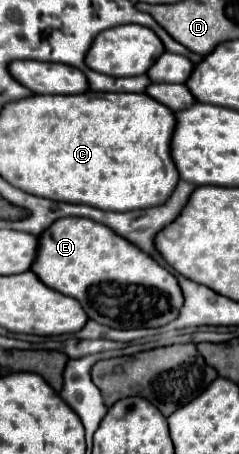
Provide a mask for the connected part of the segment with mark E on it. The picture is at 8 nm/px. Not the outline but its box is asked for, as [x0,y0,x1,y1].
[32,217,184,329]

